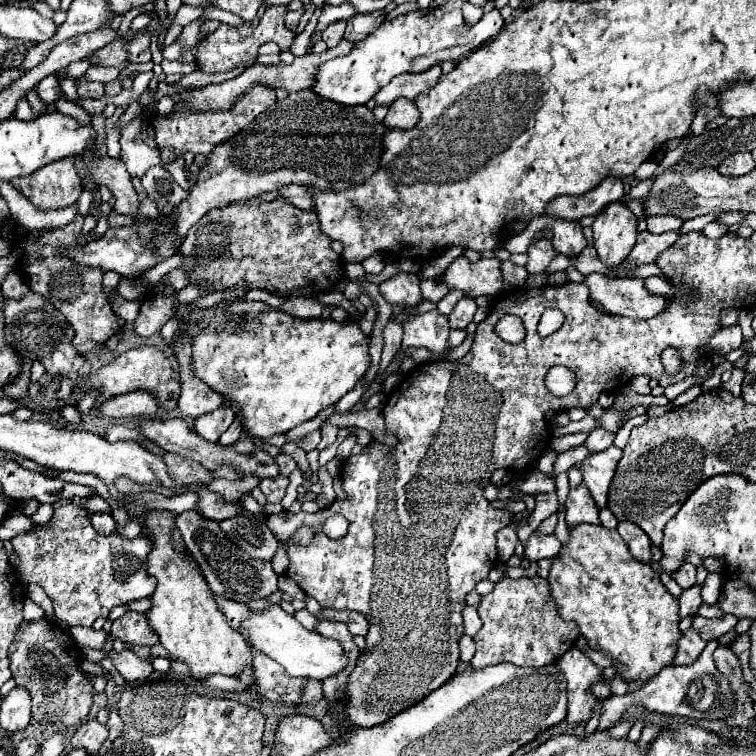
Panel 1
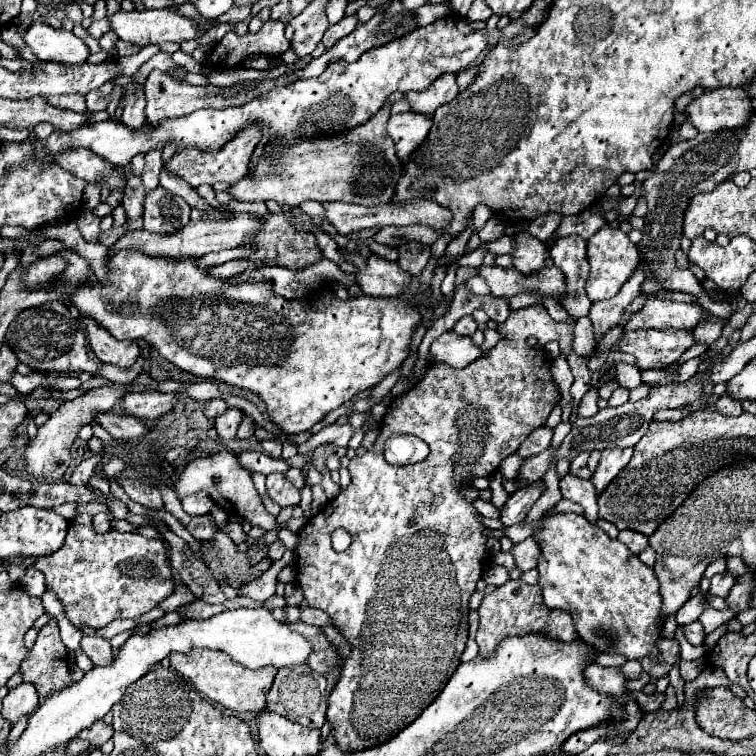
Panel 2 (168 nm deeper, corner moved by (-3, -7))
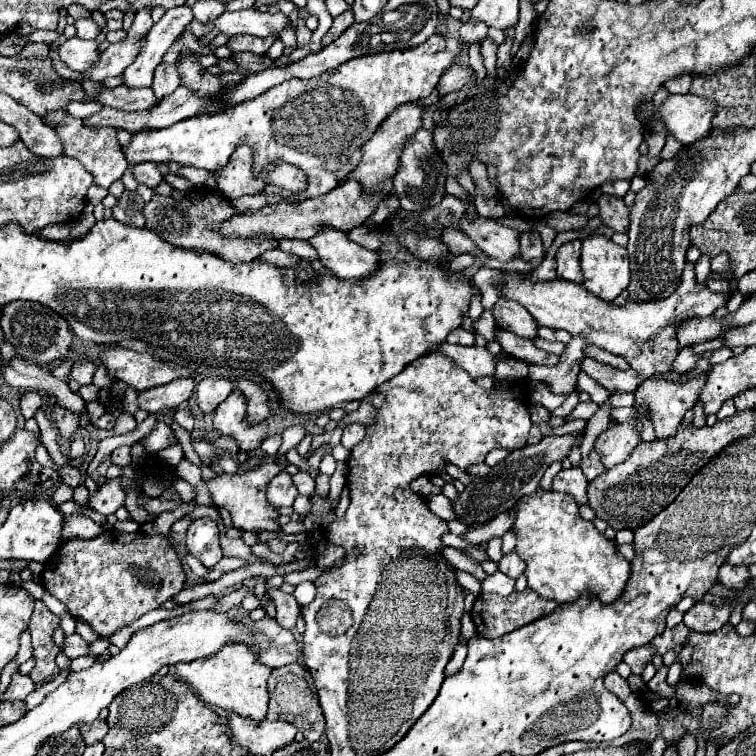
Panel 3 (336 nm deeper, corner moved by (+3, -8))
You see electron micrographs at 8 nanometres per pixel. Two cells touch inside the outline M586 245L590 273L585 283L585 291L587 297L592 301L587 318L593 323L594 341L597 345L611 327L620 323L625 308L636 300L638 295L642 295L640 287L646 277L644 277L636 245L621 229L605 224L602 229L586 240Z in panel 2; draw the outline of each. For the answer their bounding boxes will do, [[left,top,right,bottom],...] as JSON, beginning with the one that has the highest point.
[[585,224,640,301],[587,264,645,345]]

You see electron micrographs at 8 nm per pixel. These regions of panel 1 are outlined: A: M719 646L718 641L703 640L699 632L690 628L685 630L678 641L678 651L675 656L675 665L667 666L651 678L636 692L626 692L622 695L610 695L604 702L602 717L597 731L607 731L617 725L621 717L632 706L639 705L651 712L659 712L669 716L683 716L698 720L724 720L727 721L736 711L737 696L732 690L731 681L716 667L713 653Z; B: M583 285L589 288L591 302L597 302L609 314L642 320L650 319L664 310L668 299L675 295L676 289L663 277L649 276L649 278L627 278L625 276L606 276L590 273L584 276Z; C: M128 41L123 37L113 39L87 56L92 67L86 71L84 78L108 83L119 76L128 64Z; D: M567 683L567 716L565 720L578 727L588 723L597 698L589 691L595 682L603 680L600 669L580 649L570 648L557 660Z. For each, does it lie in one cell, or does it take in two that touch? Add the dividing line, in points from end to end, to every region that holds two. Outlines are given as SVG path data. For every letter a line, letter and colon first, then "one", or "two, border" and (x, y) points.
A: two, border (707, 641), (702, 652), (692, 663), (675, 665)
B: two, border (644, 279), (643, 286), (649, 292), (663, 295), (667, 299)
C: two, border (127, 62), (124, 61), (119, 65), (110, 67), (92, 66)
D: one

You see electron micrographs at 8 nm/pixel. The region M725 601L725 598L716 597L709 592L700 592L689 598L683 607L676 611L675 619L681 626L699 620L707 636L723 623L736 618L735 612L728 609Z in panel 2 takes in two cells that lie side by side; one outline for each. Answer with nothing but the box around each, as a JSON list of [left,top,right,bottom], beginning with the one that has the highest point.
[[675,593,727,626],[699,609,736,636]]

